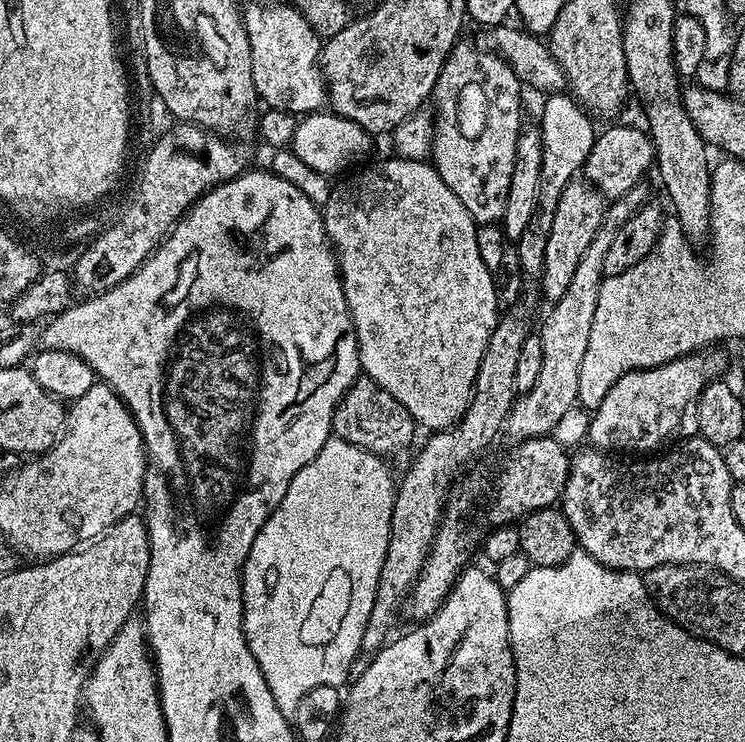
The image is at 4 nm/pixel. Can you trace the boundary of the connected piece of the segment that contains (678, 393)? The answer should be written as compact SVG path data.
M708 354L680 356L676 360L659 364L656 368L642 368L622 374L622 378L618 378L618 382L610 386L606 398L602 398L602 402L591 413L592 421L588 424L587 443L593 448L607 450L612 454L623 453L620 452L623 448L628 454L632 454L635 453L632 452L635 448L656 448L659 444L667 445L669 442L695 437L698 433L696 403L709 380L717 375L715 362L704 355Z

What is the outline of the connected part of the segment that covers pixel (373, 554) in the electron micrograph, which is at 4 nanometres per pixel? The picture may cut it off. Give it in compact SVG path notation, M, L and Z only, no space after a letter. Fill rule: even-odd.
M334 434L329 436L326 446L322 446L322 450L318 450L318 454L314 454L314 458L310 458L310 462L306 462L306 466L302 466L302 470L298 470L298 474L294 474L294 478L286 490L286 498L282 498L282 502L278 502L274 514L270 514L270 518L266 518L262 530L258 530L258 538L254 538L254 546L250 546L250 554L246 558L244 573L242 574L242 606L244 607L244 633L246 634L246 642L250 646L250 654L254 654L254 662L258 662L258 670L262 670L262 678L266 678L266 686L270 686L270 694L274 694L274 702L278 702L278 710L282 710L282 714L289 718L294 714L294 710L298 710L298 702L302 702L303 696L310 694L310 690L314 690L314 686L334 686L335 688L340 688L341 686L347 685L350 677L353 675L352 663L355 662L356 656L359 657L361 655L362 634L366 630L366 622L370 618L370 610L374 610L374 594L378 590L378 578L382 574L382 562L386 562L386 550L390 542L390 526L392 525L392 507L396 501L394 476L392 480L392 476L388 473L388 468L384 464L387 463L381 457L368 451L367 448L354 446Z

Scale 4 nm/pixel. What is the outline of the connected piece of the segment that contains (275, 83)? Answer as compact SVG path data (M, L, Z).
M288 4L243 5L256 94L270 108L293 114L318 112L326 104L326 85L320 72L322 37L306 22L299 8Z

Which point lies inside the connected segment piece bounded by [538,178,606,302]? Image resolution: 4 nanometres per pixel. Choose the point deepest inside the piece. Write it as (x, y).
(580, 214)

